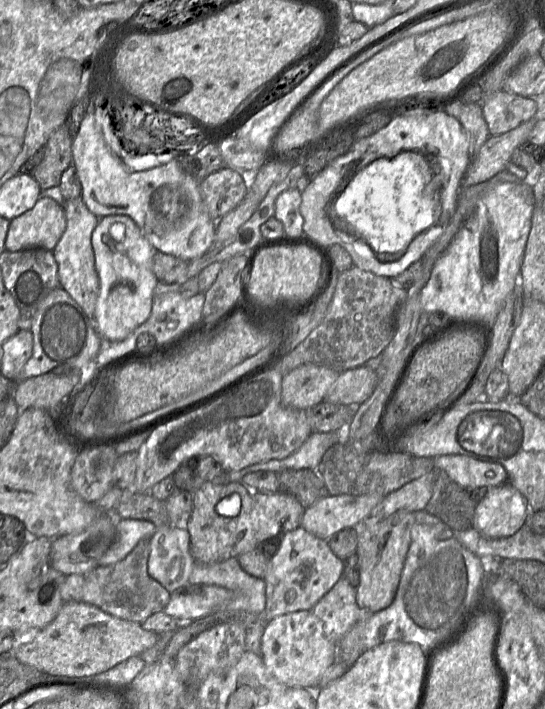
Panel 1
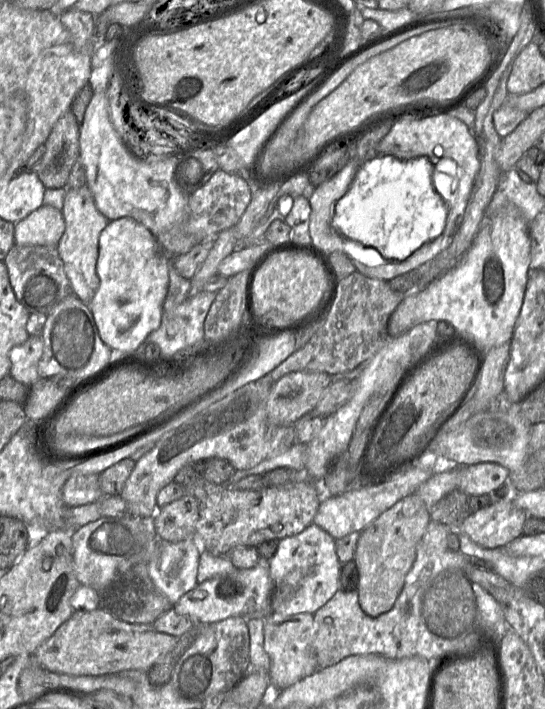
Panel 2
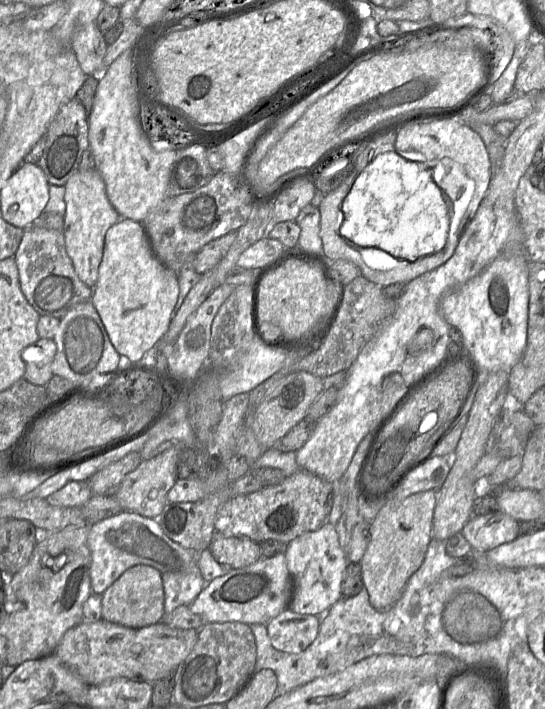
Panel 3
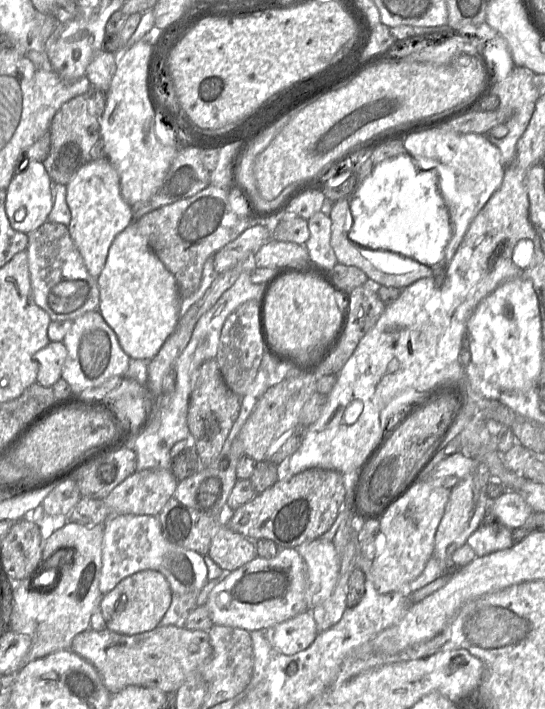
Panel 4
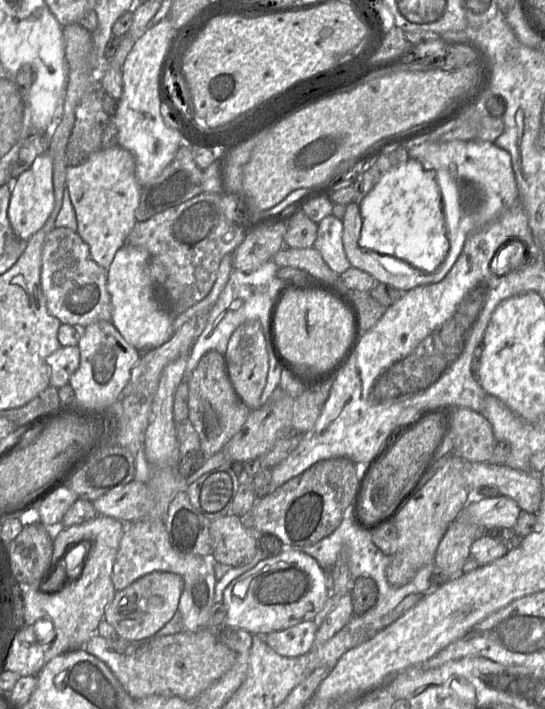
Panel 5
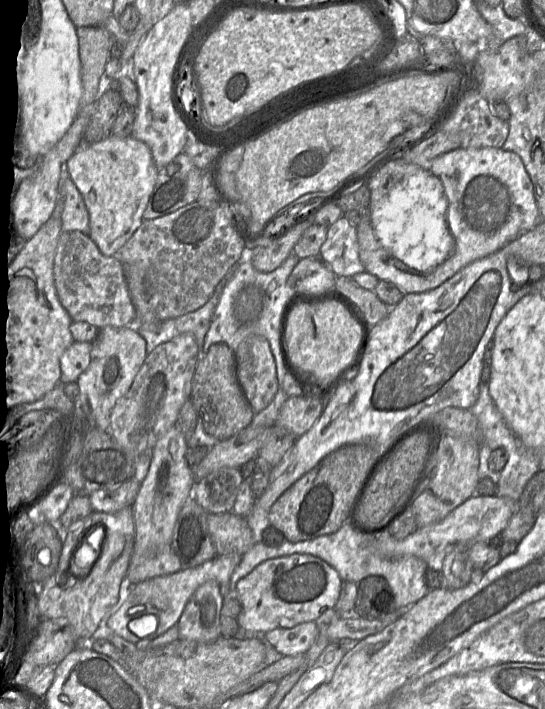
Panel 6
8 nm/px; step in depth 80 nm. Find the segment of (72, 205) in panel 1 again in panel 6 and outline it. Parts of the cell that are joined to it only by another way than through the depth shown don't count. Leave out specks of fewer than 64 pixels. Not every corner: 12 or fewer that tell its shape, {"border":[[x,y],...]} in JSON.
{"border":[[131,136],[82,146],[67,169],[88,236],[115,257],[143,222],[158,168]]}

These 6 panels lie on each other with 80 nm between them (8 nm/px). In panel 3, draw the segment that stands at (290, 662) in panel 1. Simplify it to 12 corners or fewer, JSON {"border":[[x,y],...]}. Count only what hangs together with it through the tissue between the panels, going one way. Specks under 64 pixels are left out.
{"border":[[285,609],[266,624],[271,645],[298,654],[320,616]]}

